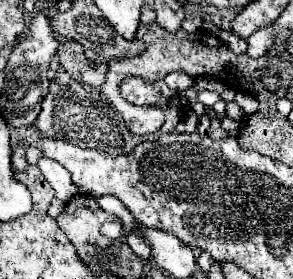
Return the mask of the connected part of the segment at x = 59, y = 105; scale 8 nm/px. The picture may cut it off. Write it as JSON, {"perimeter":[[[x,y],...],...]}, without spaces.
{"perimeter":[[[58,68],[54,80],[50,82],[50,92],[44,98],[42,112],[32,124],[32,130],[40,138],[58,138],[72,142],[82,148],[96,148],[112,156],[120,154],[130,154],[136,144],[144,140],[152,140],[152,134],[148,136],[138,136],[134,132],[128,132],[124,118],[112,108],[110,100],[102,96],[100,92],[88,92],[86,86],[78,80],[72,78],[72,74],[64,72],[64,68]]]}

